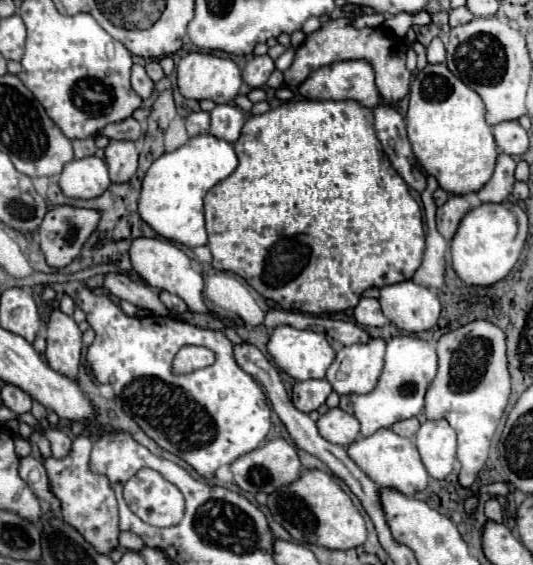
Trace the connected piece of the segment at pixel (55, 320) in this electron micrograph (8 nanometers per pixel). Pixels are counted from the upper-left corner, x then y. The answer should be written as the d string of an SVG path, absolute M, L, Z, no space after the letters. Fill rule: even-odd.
M53 310L47 322L47 350L49 366L63 376L75 380L81 364L81 330L75 320L61 310Z

